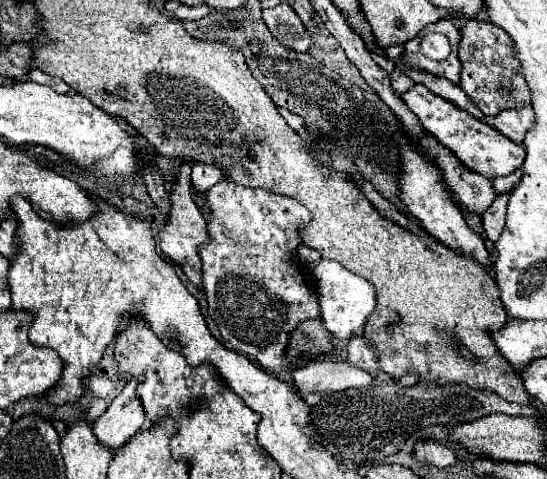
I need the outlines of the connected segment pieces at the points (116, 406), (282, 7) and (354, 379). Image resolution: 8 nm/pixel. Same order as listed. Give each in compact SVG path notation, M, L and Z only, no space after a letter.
M142 376L130 378L124 390L114 398L110 408L100 416L98 422L92 424L96 438L108 448L120 448L128 442L132 434L146 426L144 406L136 394L136 386L144 380Z
M280 2L276 8L264 10L262 20L272 32L276 40L280 40L282 46L294 50L294 52L306 52L312 46L312 38L308 30L304 28L298 14L284 2Z
M312 360L294 372L294 384L302 396L306 396L308 392L320 396L320 394L330 394L330 392L340 392L346 388L364 388L364 386L370 386L372 382L374 382L374 376L370 376L368 372L344 360Z

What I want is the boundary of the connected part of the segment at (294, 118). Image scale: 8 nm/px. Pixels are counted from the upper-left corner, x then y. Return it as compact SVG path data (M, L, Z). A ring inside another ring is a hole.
M279 108L278 112L280 112L280 114L282 114L282 118L288 122L288 126L296 132L305 129L304 120L300 116L293 114L292 112L288 112L288 110L284 108Z

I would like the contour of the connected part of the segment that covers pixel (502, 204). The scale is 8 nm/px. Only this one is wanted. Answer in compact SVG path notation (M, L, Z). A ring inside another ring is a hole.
M500 194L500 200L496 200L496 204L492 204L492 208L488 208L488 212L484 212L484 216L482 216L486 238L490 242L496 242L504 230L506 202L508 202L508 194Z

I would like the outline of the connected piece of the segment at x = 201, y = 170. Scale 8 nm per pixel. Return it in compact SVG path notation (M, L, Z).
M194 162L192 164L192 188L196 188L196 192L204 192L208 188L212 188L214 184L222 182L226 176L220 168L212 166L212 164L202 164L202 162Z

